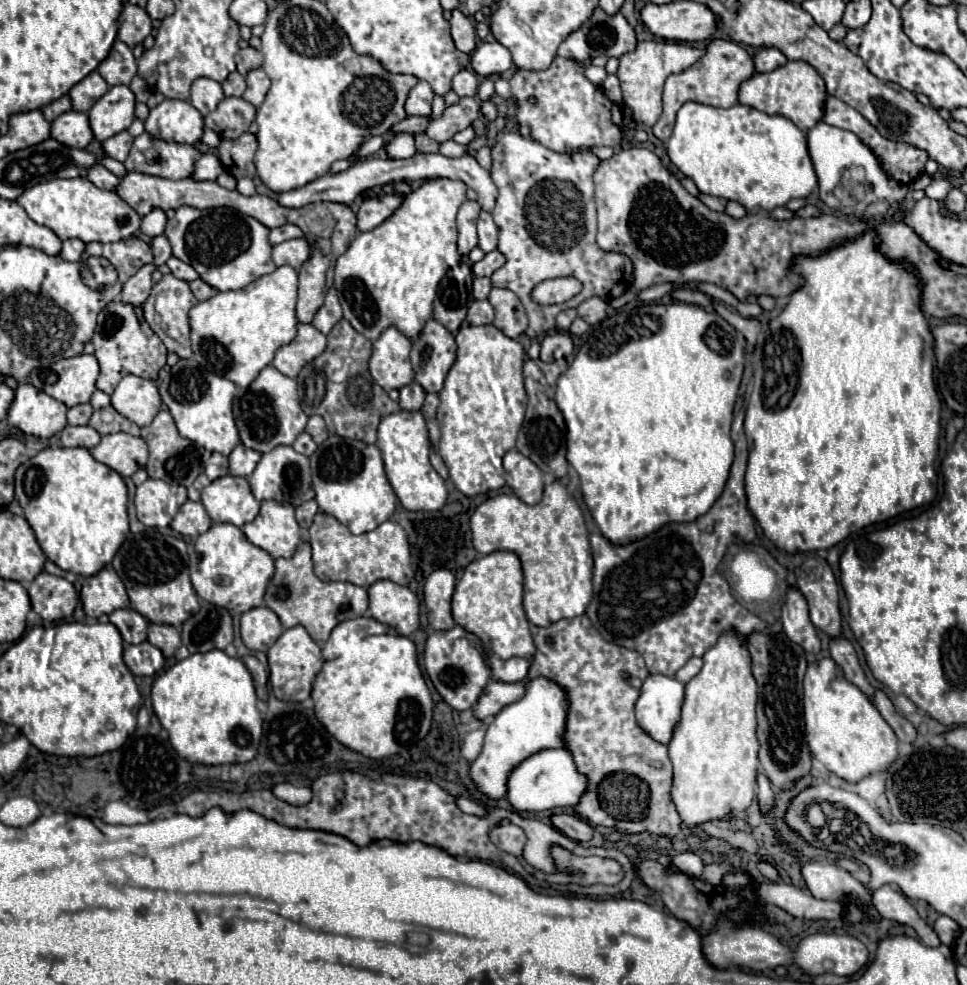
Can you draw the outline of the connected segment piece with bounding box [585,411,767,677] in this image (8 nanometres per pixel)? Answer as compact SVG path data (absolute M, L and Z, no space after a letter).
M743 411L735 415L731 439L735 443L735 461L731 467L729 481L725 491L715 501L715 505L693 523L669 523L659 529L655 535L641 539L639 543L629 543L627 547L615 547L607 543L599 533L591 535L591 553L593 553L593 599L585 611L591 619L593 627L601 633L601 637L609 643L621 645L625 649L637 651L643 655L645 665L651 673L661 673L667 677L675 677L675 673L691 659L703 657L717 639L727 631L745 629L745 637L753 631L765 629L765 621L751 615L743 605L739 605L727 581L717 571L717 565L727 553L731 543L741 545L743 539L755 539L755 519L747 511L745 499L745 469L747 469L747 441L743 433Z

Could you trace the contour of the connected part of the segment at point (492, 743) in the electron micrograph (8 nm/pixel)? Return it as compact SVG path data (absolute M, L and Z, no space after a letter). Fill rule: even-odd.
M543 677L527 681L523 699L503 707L503 711L499 711L499 715L495 715L487 725L483 751L471 763L469 769L469 777L475 783L477 791L493 801L505 797L507 793L505 783L513 767L517 767L523 759L541 749L563 747L565 717L567 717L567 697L557 683Z

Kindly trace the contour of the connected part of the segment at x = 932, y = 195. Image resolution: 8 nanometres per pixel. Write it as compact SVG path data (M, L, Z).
M939 179L939 181L933 181L927 189L925 189L925 195L929 197L929 199L945 199L947 197L947 193L949 193L949 183L945 181L945 179Z

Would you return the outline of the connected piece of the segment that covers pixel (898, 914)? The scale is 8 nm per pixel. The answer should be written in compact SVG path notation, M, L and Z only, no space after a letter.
M883 885L875 889L871 895L875 908L883 918L911 925L917 931L919 939L929 947L941 945L935 931L919 917L919 913L913 909L913 905L907 901L907 897L901 891L895 891L889 885Z

